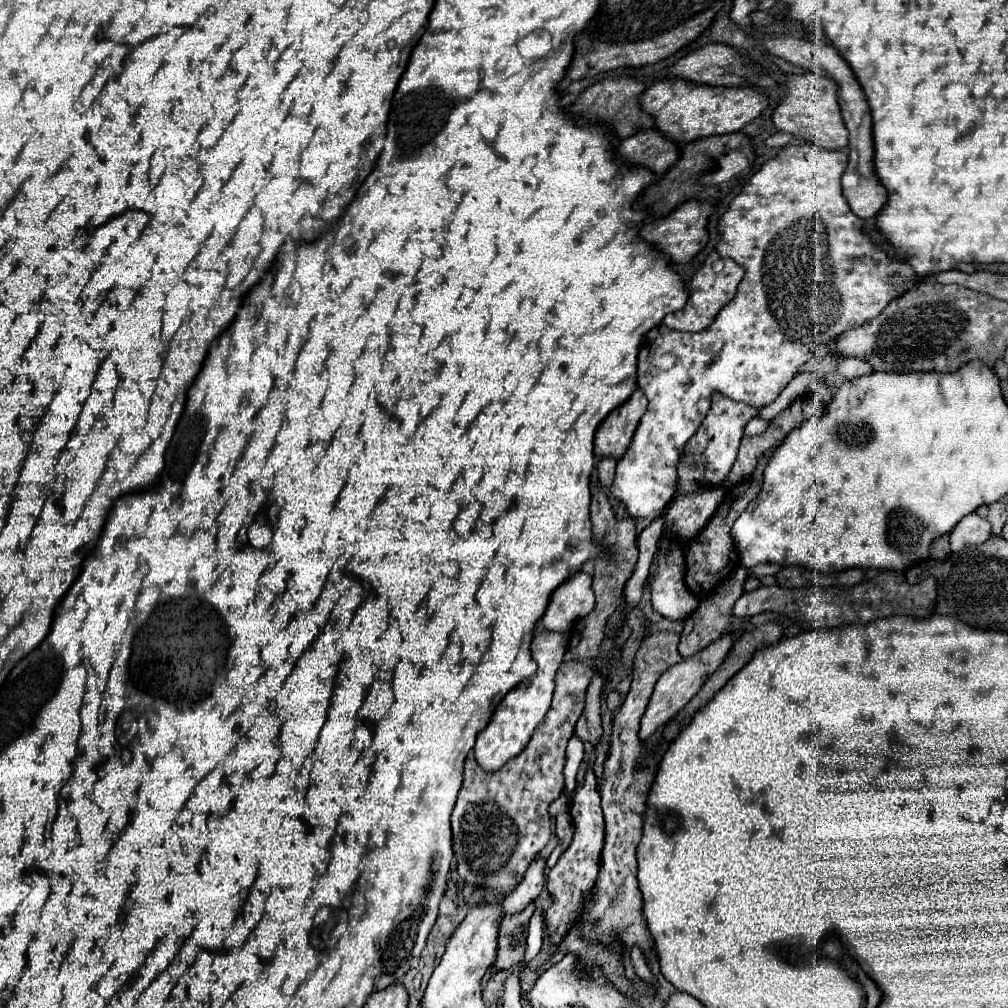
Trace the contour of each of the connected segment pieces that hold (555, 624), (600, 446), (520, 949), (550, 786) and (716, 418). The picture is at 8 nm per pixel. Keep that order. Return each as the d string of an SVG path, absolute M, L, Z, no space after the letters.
M580 571L552 593L542 623L547 631L558 631L558 633L570 631L580 617L592 611L592 607L594 607L592 577Z
M636 389L632 397L624 405L620 405L614 413L610 413L604 425L598 427L594 439L594 455L598 459L612 457L618 461L626 453L644 413L646 413L646 397L640 389Z
M530 903L522 913L506 915L500 925L500 947L498 947L498 959L494 963L494 969L504 971L514 965L518 965L526 951L526 935L530 917L534 913L534 903Z
M576 659L562 663L556 673L552 705L544 721L534 729L526 749L494 773L486 773L474 759L466 761L462 789L452 813L454 855L458 859L460 879L508 893L522 881L536 853L550 841L552 819L548 807L564 789L566 745L584 711L586 689L598 673L598 667L586 667L586 663Z
M714 395L712 409L710 409L708 417L700 425L700 431L696 431L694 437L686 443L684 453L678 461L676 497L694 493L700 487L716 487L728 477L732 463L736 461L740 439L744 437L744 427L754 417L758 417L758 409L752 409L750 405L744 405L744 403L736 403L722 395Z

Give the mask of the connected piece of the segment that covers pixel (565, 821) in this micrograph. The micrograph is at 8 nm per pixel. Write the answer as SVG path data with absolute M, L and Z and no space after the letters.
M560 813L556 817L556 837L560 839L562 851L568 849L568 843L572 841L572 833L574 833L574 825L572 825L570 815L568 813Z

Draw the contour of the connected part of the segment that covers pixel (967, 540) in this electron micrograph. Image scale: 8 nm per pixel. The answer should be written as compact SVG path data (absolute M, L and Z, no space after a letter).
M976 513L964 517L950 533L952 551L960 551L966 545L980 545L990 537L990 523Z

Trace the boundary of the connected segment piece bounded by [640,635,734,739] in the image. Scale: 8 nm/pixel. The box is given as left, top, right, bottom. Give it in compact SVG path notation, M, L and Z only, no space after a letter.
M728 635L722 637L720 641L708 645L706 649L702 649L696 657L690 657L690 659L684 659L684 661L672 665L672 667L658 679L658 683L656 683L656 687L654 687L654 693L652 693L652 699L650 699L648 707L646 707L646 713L642 715L640 739L648 739L658 727L662 727L664 723L668 723L668 721L700 691L700 687L702 687L702 683L708 679L708 675L712 675L712 673L720 667L720 663L726 659L726 655L728 655L728 651L730 651L730 647L732 647L732 641L734 641L732 635L730 635L730 637L728 637Z

